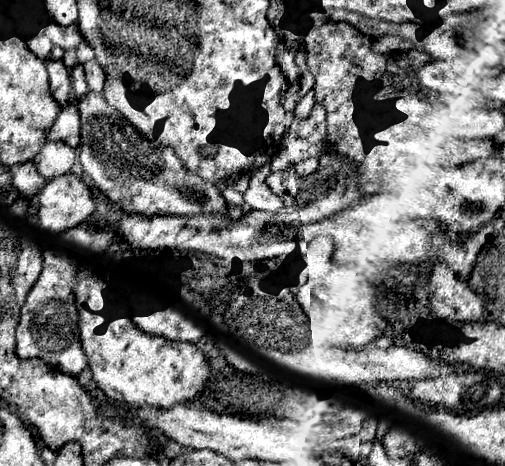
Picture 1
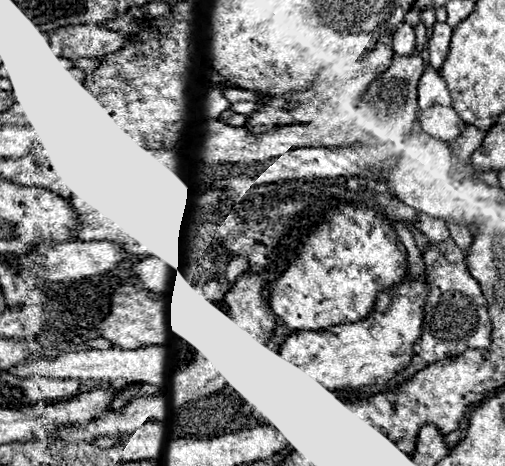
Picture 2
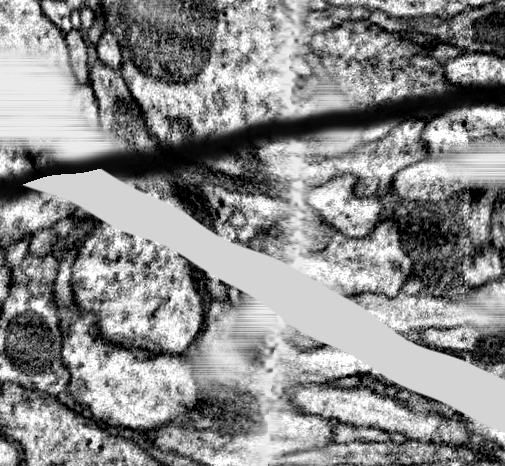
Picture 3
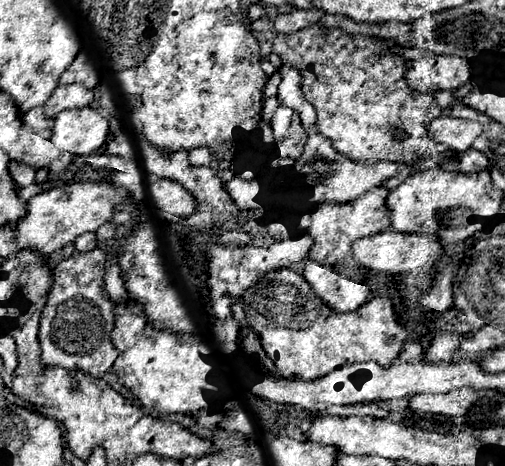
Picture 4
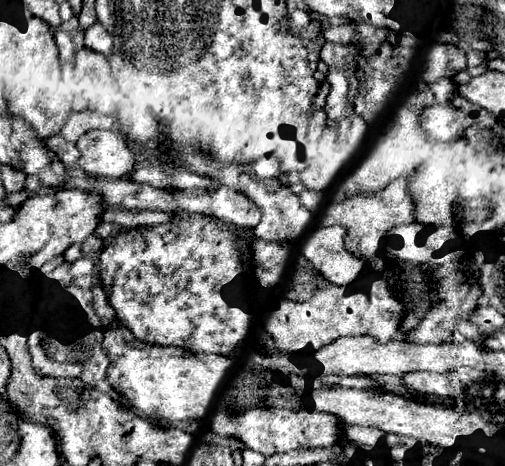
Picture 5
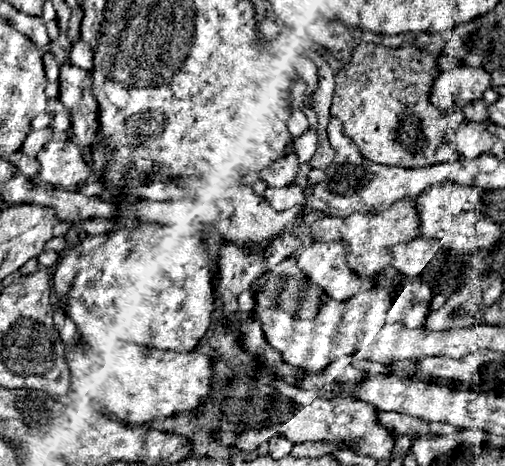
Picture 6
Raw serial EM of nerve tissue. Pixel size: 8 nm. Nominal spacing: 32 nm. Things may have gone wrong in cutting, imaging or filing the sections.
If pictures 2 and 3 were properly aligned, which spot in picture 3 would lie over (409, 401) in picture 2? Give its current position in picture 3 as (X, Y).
(72, 438)

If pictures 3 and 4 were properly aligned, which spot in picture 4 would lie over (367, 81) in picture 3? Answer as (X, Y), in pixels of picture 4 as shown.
(327, 81)

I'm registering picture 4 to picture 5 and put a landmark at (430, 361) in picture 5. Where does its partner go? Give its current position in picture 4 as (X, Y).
(433, 383)

